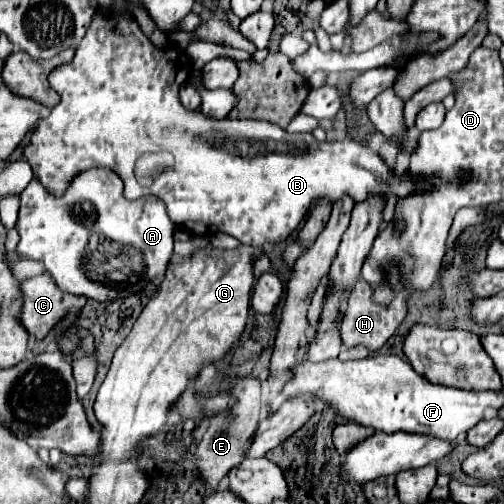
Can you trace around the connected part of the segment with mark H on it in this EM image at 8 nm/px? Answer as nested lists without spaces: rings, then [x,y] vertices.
[[[358,281],[350,295],[348,309],[346,309],[342,325],[340,325],[340,337],[346,347],[364,345],[370,351],[378,351],[394,335],[394,331],[398,329],[398,325],[402,323],[404,317],[406,317],[406,303],[404,303],[404,291],[400,287],[398,287],[398,297],[392,301],[392,305],[380,307],[380,305],[372,303],[372,287],[366,281]]]

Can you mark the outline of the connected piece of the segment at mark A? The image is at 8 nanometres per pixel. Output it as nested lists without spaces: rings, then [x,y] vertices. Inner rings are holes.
[[[88,169],[80,173],[64,197],[50,195],[36,179],[24,189],[20,197],[20,217],[18,217],[18,255],[32,257],[44,263],[46,273],[50,273],[56,285],[70,295],[84,295],[94,301],[114,301],[118,297],[128,297],[138,293],[150,279],[162,277],[172,259],[174,247],[174,223],[166,215],[166,205],[162,199],[148,195],[138,201],[128,201],[122,195],[122,179],[110,169]],[[96,237],[100,241],[100,257],[92,257],[90,241]]]

